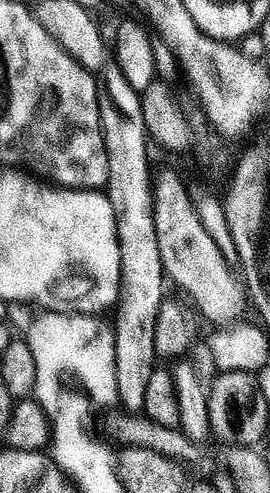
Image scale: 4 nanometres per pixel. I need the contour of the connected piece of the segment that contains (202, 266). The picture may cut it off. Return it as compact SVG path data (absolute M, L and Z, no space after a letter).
M166 183L162 190L157 188L154 189L153 195L155 197L155 221L157 222L157 246L161 246L161 258L163 259L163 270L164 273L172 280L179 284L183 288L187 288L188 292L191 294L192 298L195 299L195 304L199 307L199 312L207 320L231 320L227 322L239 322L244 319L243 311L249 308L249 296L243 293L243 284L241 281L235 277L235 268L232 267L230 263L227 262L226 258L222 256L221 250L218 248L217 243L213 242L213 238L209 238L209 233L207 229L203 226L200 220L200 213L196 210L193 205L193 200L185 200L183 192L180 192L180 187L176 183Z

